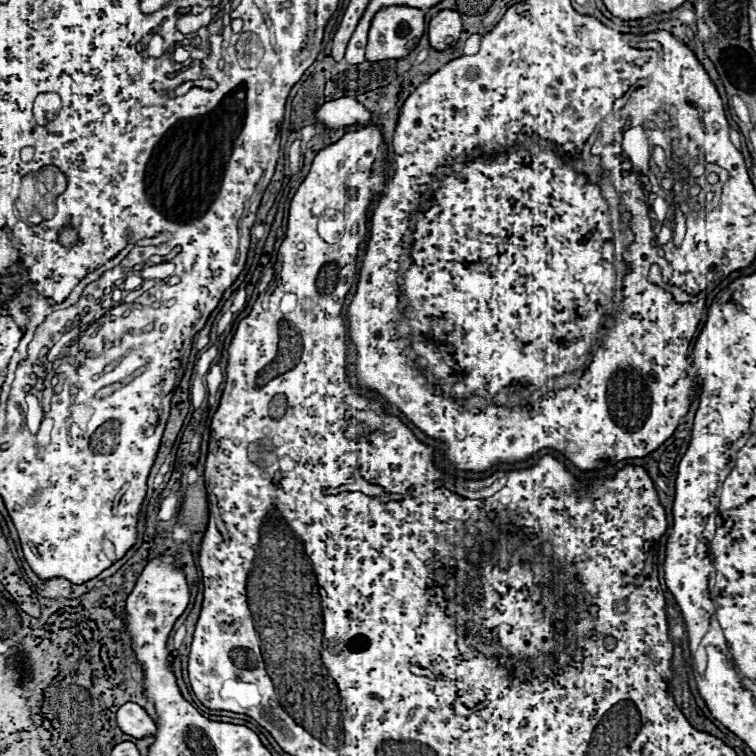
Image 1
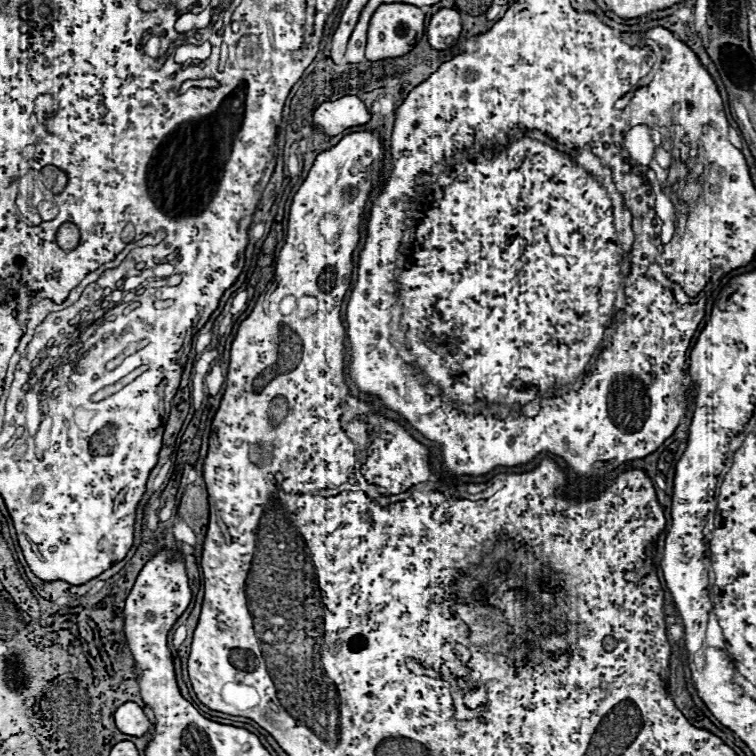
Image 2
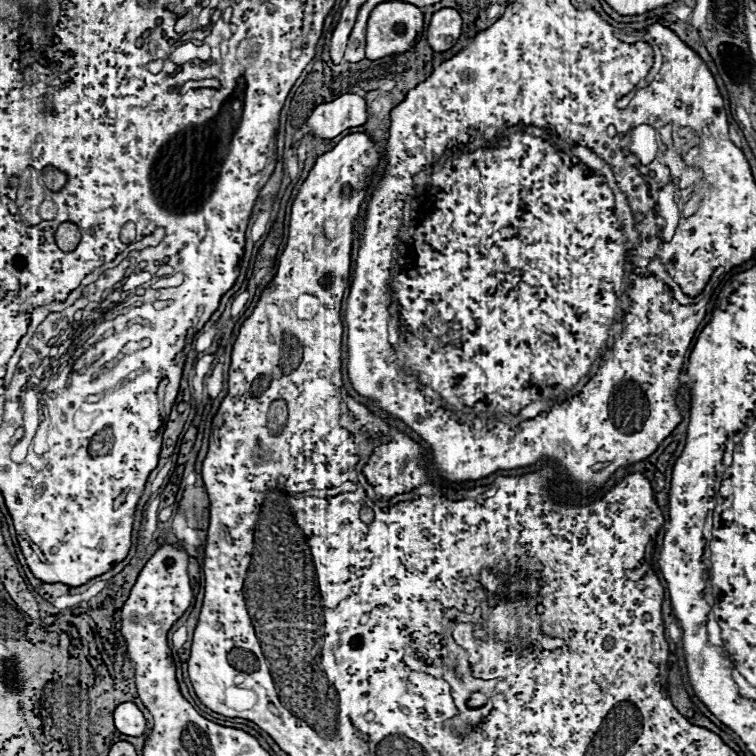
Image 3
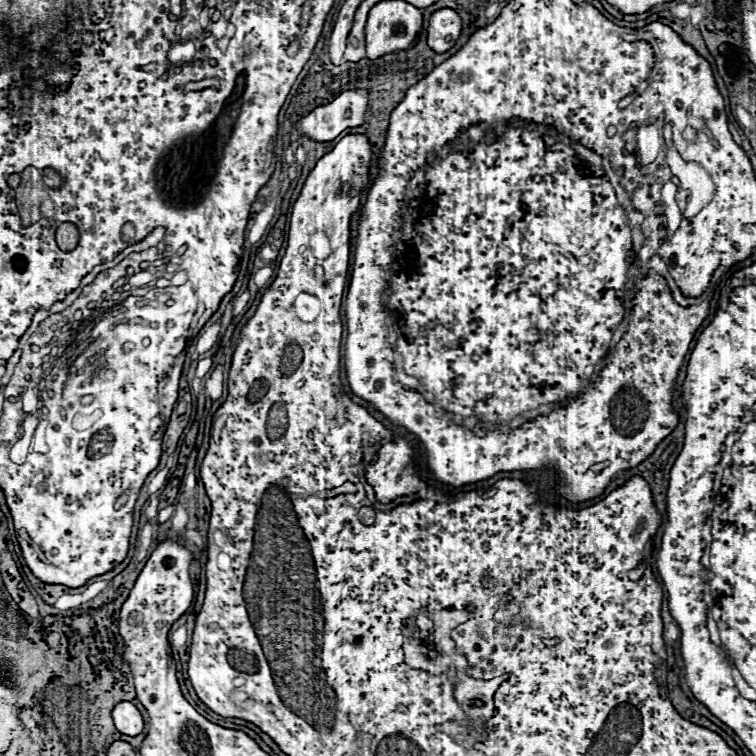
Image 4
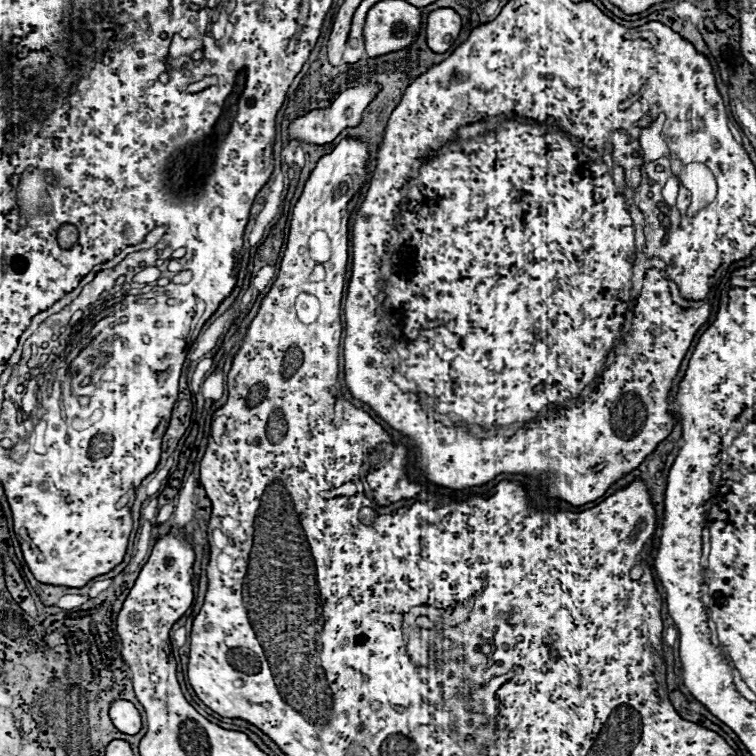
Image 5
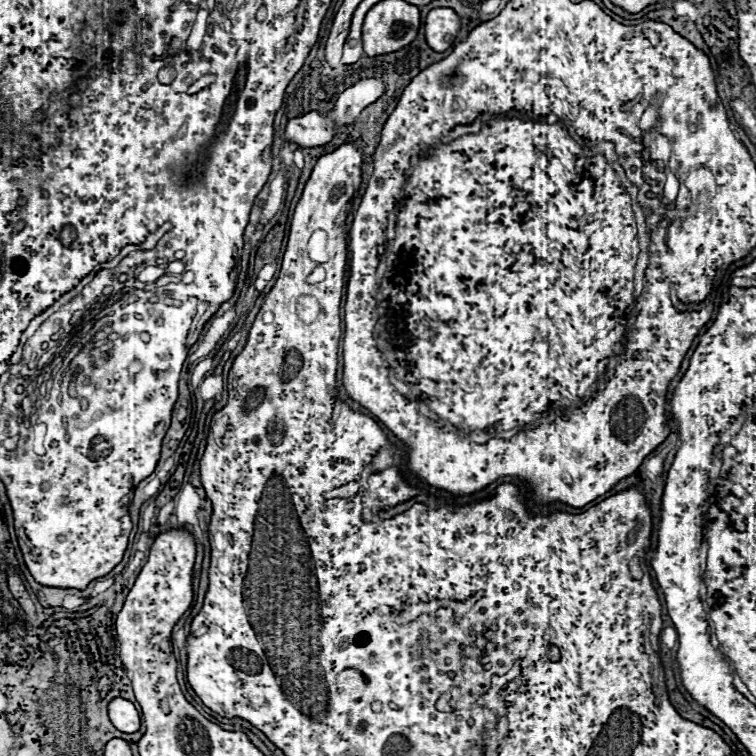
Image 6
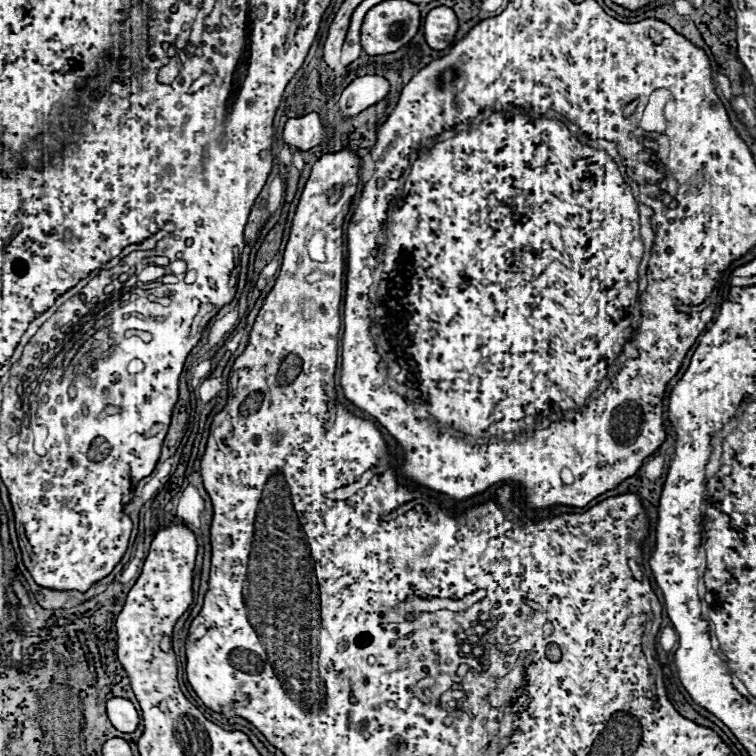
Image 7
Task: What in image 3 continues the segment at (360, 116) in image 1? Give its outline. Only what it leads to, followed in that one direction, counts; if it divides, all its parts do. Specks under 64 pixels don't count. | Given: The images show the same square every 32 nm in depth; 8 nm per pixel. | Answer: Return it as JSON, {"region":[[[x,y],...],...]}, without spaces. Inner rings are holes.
{"region":[[[344,94],[334,102],[316,106],[320,112],[320,136],[334,138],[346,128],[366,124],[366,102],[358,94]]]}

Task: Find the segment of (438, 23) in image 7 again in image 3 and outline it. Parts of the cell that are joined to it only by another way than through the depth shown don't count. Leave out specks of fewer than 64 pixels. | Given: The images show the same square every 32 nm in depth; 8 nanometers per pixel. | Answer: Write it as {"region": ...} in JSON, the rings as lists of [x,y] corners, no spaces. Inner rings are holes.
{"region":[[[442,8],[432,14],[430,26],[426,30],[428,44],[436,52],[444,52],[452,48],[460,36],[460,28],[462,28],[460,14],[454,8]]]}

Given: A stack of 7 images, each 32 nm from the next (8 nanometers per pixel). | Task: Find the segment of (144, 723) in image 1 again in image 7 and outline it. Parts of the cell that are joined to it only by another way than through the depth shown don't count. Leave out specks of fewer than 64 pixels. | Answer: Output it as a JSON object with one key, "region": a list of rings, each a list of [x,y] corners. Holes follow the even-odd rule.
{"region":[[[112,698],[106,702],[106,708],[108,708],[108,718],[116,730],[126,732],[126,734],[136,732],[138,724],[140,724],[140,716],[138,716],[138,712],[130,700]]]}

